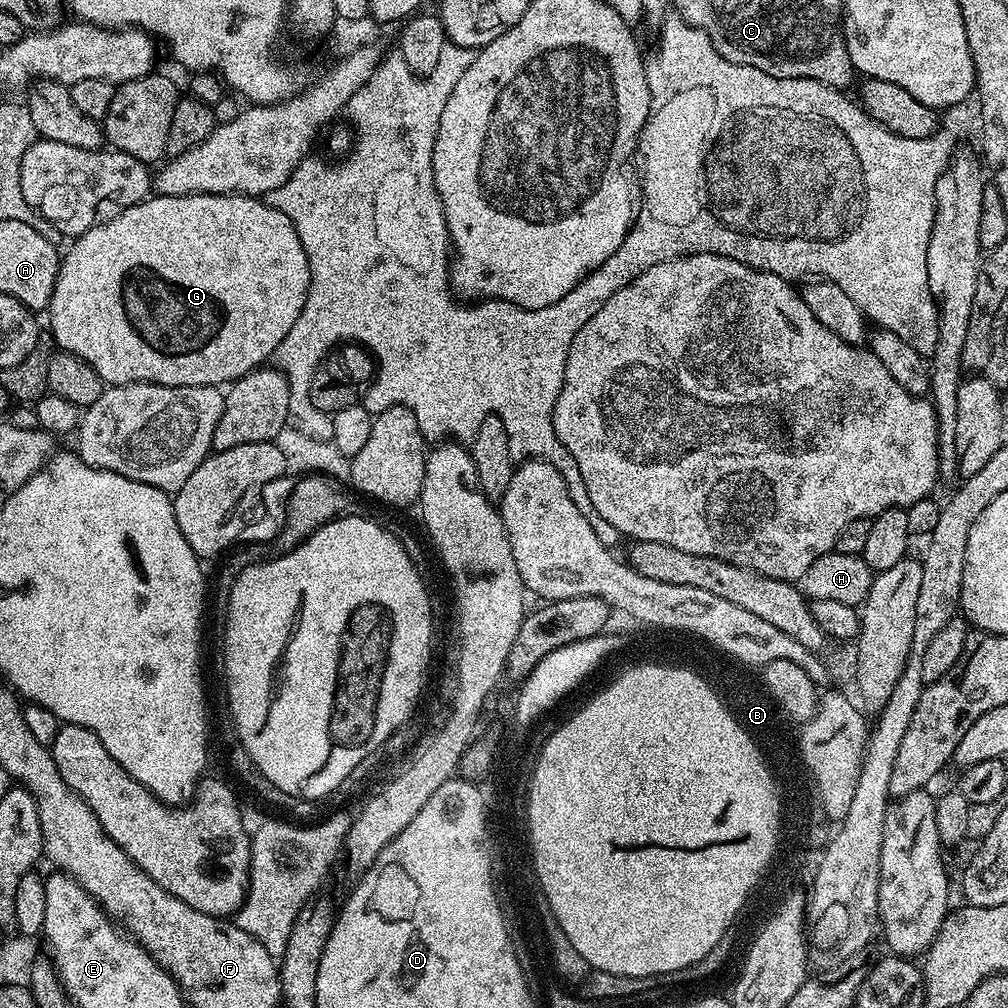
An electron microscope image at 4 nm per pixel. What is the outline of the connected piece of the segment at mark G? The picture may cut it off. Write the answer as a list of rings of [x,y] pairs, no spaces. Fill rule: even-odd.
[[[194,194],[193,196],[153,195],[140,204],[122,210],[122,214],[108,218],[105,224],[104,221],[98,222],[90,230],[83,232],[81,236],[75,237],[69,244],[72,245],[69,246],[68,253],[66,251],[63,253],[60,269],[58,270],[58,282],[54,282],[54,294],[50,298],[46,309],[49,324],[47,324],[47,327],[51,331],[55,347],[59,351],[74,354],[78,358],[82,358],[82,362],[90,362],[90,366],[94,366],[94,370],[98,370],[98,374],[104,380],[105,385],[108,386],[118,384],[161,384],[171,388],[177,388],[178,386],[227,386],[233,380],[241,380],[248,372],[261,367],[267,361],[264,359],[267,356],[269,359],[275,353],[278,342],[282,342],[282,338],[286,338],[286,334],[290,334],[290,326],[294,326],[298,314],[302,314],[302,306],[306,306],[306,294],[310,290],[310,266],[306,258],[306,250],[298,238],[298,230],[294,230],[290,218],[286,218],[286,214],[274,210],[274,206],[264,203],[263,199],[255,196],[215,196],[214,194]]]

